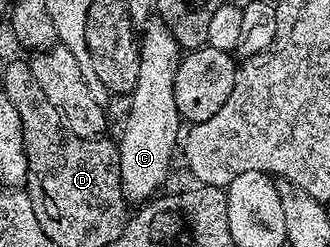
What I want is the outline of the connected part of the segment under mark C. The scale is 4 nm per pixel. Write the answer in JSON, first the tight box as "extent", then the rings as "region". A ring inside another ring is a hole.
{"extent":[117,16,180,203],"region":[[[151,16],[141,32],[138,54],[140,75],[136,79],[133,93],[128,97],[130,110],[126,113],[122,141],[117,142],[122,193],[130,203],[145,203],[161,190],[158,188],[165,183],[166,176],[170,173],[170,160],[174,157],[174,148],[177,145],[179,148],[180,145],[180,118],[174,90],[174,73],[178,70],[180,46],[161,17]]]}

